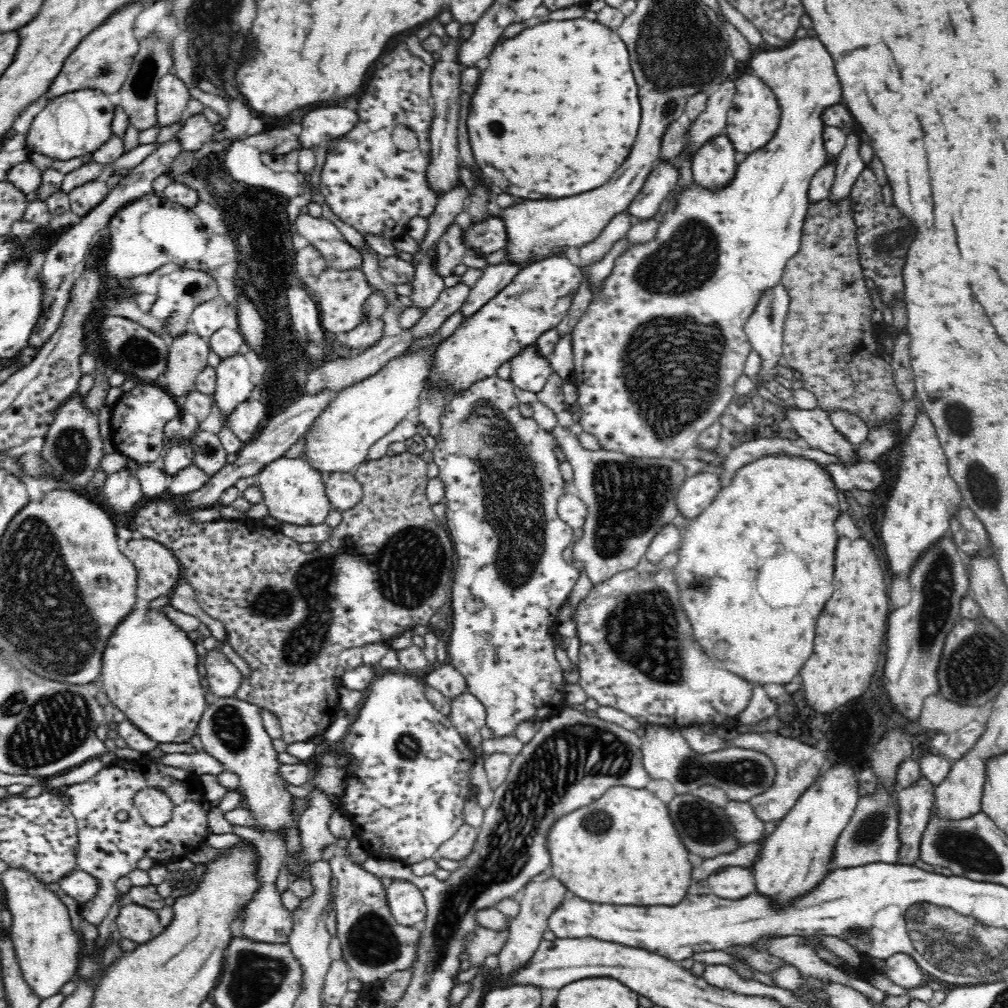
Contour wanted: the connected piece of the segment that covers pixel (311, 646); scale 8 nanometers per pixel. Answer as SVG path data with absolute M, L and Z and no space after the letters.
M404 452L404 454L398 454L397 456L382 456L380 459L376 458L372 461L366 461L355 469L354 474L357 478L357 481L362 485L363 497L360 499L360 502L356 504L356 506L353 506L352 508L340 512L340 514L342 515L342 522L340 522L340 525L332 529L330 538L328 540L319 543L318 548L310 553L306 553L300 550L301 544L296 541L292 541L292 539L284 536L284 533L280 532L280 529L267 528L262 521L259 521L257 519L247 519L244 521L229 521L226 519L221 519L217 522L196 522L190 516L190 514L194 510L192 510L192 508L183 508L183 505L179 504L179 501L181 501L181 498L179 497L171 497L168 499L150 499L145 502L140 508L138 508L138 511L136 512L136 518L134 518L134 525L136 525L136 529L133 530L138 537L144 537L161 542L166 548L169 548L173 552L173 554L176 555L176 558L179 558L179 563L183 568L182 576L184 576L184 579L186 579L186 581L188 581L188 583L190 583L190 586L192 586L192 588L194 589L200 608L202 608L202 610L204 610L204 612L206 612L208 616L211 616L212 618L220 620L220 622L224 623L224 630L222 632L223 636L227 639L227 644L232 646L234 652L240 655L248 663L248 666L250 666L252 675L249 678L244 678L242 684L240 685L240 688L238 688L238 690L236 691L235 696L237 696L237 698L239 698L240 700L248 701L248 703L250 704L259 706L260 708L266 708L266 710L270 710L270 712L276 714L276 716L278 717L277 720L279 720L279 724L281 725L282 729L281 738L288 745L294 744L294 742L308 742L315 736L320 736L320 734L323 735L325 733L325 730L330 726L330 723L335 720L336 713L341 708L339 703L340 679L338 679L338 677L336 676L336 666L338 666L338 658L340 657L340 654L343 650L346 650L347 648L364 646L364 644L372 644L372 642L391 642L399 632L402 632L402 630L411 629L411 627L413 627L415 624L420 624L420 626L428 626L428 624L431 623L432 615L436 614L436 612L438 612L440 608L442 608L442 606L444 606L444 604L448 602L448 586L452 588L453 570L455 569L456 565L455 550L454 545L452 544L452 539L449 536L449 530L442 523L442 520L438 518L438 516L434 515L432 509L433 504L428 500L427 497L426 489L428 481L430 480L430 478L428 477L427 462L422 460L421 456L414 456L414 454L410 454L410 452Z

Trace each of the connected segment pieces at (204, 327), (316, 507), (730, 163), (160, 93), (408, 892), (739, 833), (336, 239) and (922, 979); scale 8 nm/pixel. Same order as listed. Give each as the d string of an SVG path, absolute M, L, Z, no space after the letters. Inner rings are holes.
M215 299L199 304L191 314L191 329L208 340L217 330L223 327L228 316L227 306L226 301Z
M281 457L267 464L258 474L259 489L269 516L280 524L289 523L300 526L325 524L326 517L334 510L325 489L325 475L316 470L308 460Z
M726 134L708 138L692 159L694 183L704 188L724 188L736 175L736 149Z
M171 74L158 82L156 92L156 125L160 130L181 122L187 102L191 99L182 80Z
M391 879L386 893L390 910L400 925L421 927L427 915L427 905L418 887L408 880Z
M728 801L724 807L728 818L735 828L735 835L741 844L756 842L764 838L764 821L756 816L752 806L744 801Z
M306 213L296 217L293 228L324 255L330 266L340 270L361 266L360 251L346 242L340 229L331 220Z
M893 954L884 961L882 973L896 986L909 990L925 984L928 980L926 973L912 959L911 955Z

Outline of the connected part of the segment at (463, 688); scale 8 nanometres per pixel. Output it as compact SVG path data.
M450 663L444 664L428 673L424 679L432 689L442 693L450 702L467 692L466 679Z

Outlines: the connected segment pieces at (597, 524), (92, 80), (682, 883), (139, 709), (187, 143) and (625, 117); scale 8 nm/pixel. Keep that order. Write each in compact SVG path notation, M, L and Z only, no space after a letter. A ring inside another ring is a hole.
M580 420L570 428L557 425L551 430L573 469L572 483L588 512L583 535L572 545L569 557L584 563L595 585L638 566L654 536L664 526L672 525L677 517L676 492L688 477L686 467L678 461L664 458L638 460L620 452L584 450L578 441L582 432Z
M138 1L126 5L117 13L109 16L109 19L96 28L92 34L88 34L64 61L60 74L52 80L52 84L44 92L45 100L48 102L57 96L80 89L96 89L106 95L119 92L139 49L139 41L132 31L132 24L142 10L143 6Z
M612 785L612 788L608 789L608 792L604 793L604 796L600 800L596 800L594 804L582 808L582 810L576 810L564 818L560 818L550 834L547 836L547 849L549 850L550 857L552 857L551 870L554 873L554 877L560 880L560 883L567 889L567 893L576 895L580 899L599 903L599 904L626 904L626 906L652 906L652 904L678 904L680 900L684 900L684 896L688 894L688 888L690 888L690 874L692 874L692 866L690 866L690 860L688 860L688 850L684 848L682 844L681 836L676 832L674 824L665 802L662 802L651 790L647 788L637 789L625 786ZM594 810L594 818L588 818L588 812Z
M149 606L134 608L124 620L114 628L104 650L101 684L114 703L114 706L128 716L134 724L156 742L188 742L196 732L198 724L206 710L207 691L200 681L199 656L196 643L188 637L187 632L178 624L174 624L163 609Z
M198 114L188 117L172 139L178 141L180 149L186 151L198 150L206 142L215 138L212 124L202 114Z
M586 17L560 20L560 22L546 22L546 24L538 24L534 28L522 30L516 38L504 40L500 46L496 46L492 50L488 60L490 60L490 66L480 76L480 84L476 88L476 94L472 96L472 106L470 106L466 122L474 160L478 162L482 172L498 188L506 190L506 194L526 198L526 200L568 198L568 196L576 196L580 192L588 192L588 190L604 186L612 178L614 170L620 168L620 164L626 160L628 152L632 150L632 144L634 144L634 138L638 132L638 124L640 124L638 86L634 82L632 68L628 62L628 50L626 50L624 42L620 40L620 36L607 26L601 25L597 20L591 21Z

